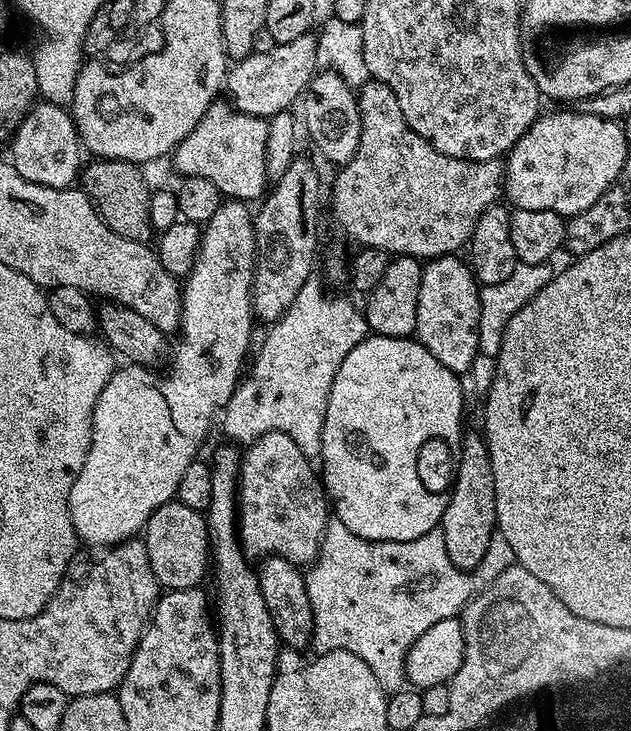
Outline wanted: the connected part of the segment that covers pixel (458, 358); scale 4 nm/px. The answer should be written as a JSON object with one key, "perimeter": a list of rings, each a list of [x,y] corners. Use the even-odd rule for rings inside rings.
{"perimeter":[[[457,255],[440,256],[423,265],[422,286],[418,292],[418,318],[416,319],[415,337],[426,346],[430,354],[457,374],[469,373],[471,364],[480,353],[479,320],[481,312],[480,284],[467,261],[462,262]]]}

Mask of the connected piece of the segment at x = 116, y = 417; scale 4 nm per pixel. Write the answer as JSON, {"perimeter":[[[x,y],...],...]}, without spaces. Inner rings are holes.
{"perimeter":[[[228,200],[203,225],[196,261],[182,284],[184,312],[178,329],[180,341],[177,344],[175,341],[170,356],[172,376],[159,376],[156,373],[159,371],[142,364],[125,363],[124,368],[113,371],[110,382],[98,394],[92,415],[92,445],[78,478],[74,478],[68,503],[76,539],[81,545],[107,550],[133,539],[143,533],[158,506],[176,499],[182,473],[201,455],[200,443],[207,438],[212,419],[215,416],[217,419],[218,410],[227,404],[242,379],[254,327],[252,279],[256,269],[256,225],[253,209],[248,208],[251,207],[247,203]]]}

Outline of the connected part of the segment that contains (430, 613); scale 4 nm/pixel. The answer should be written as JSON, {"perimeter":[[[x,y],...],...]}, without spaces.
{"perimeter":[[[329,519],[324,537],[320,543],[320,552],[307,569],[304,581],[306,594],[310,594],[312,607],[312,642],[311,647],[317,653],[346,650],[350,654],[358,654],[362,662],[366,662],[385,690],[396,690],[405,683],[404,663],[408,651],[418,638],[434,622],[457,617],[465,605],[478,593],[490,586],[503,570],[511,568],[515,556],[510,542],[499,530],[492,533],[486,554],[478,567],[470,570],[458,568],[450,561],[446,552],[444,532],[437,528],[428,531],[421,538],[410,542],[390,542],[389,540],[363,540],[355,536],[342,521]]]}

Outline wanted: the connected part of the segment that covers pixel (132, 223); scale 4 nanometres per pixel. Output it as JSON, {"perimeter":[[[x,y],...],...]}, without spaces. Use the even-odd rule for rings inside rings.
{"perimeter":[[[125,160],[91,161],[93,164],[83,169],[82,188],[92,200],[100,217],[114,230],[114,234],[122,234],[122,238],[130,238],[139,244],[148,244],[153,239],[152,211],[150,198],[152,192],[144,181],[144,176],[139,167]],[[84,180],[84,184],[83,184]],[[152,236],[152,237],[151,237]]]}

